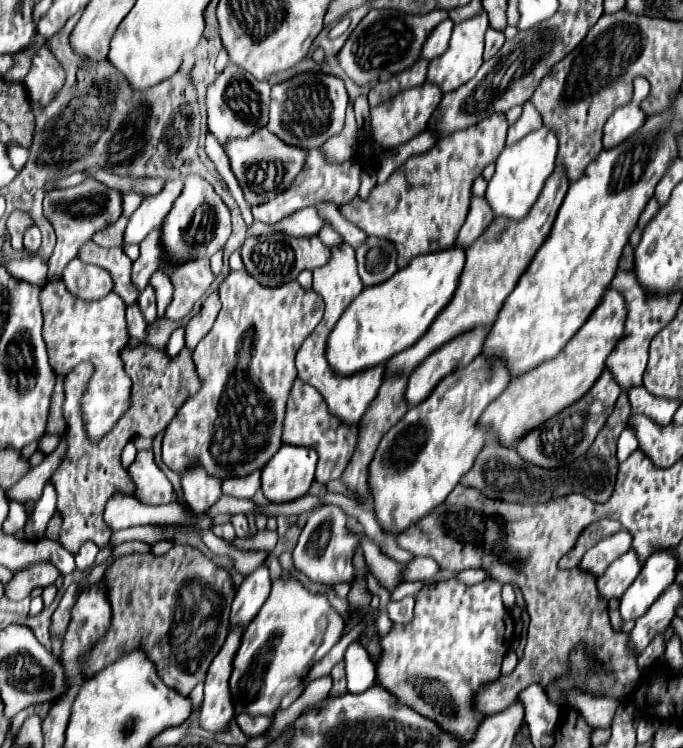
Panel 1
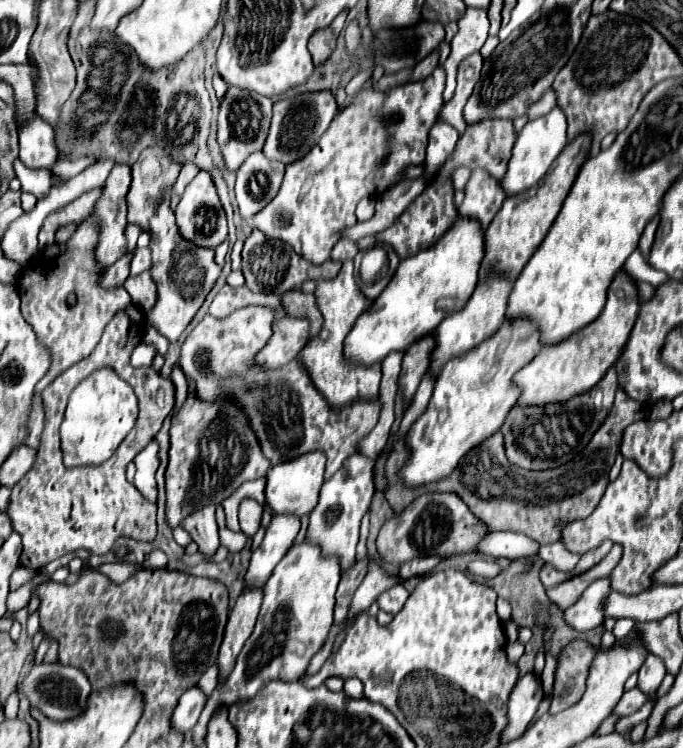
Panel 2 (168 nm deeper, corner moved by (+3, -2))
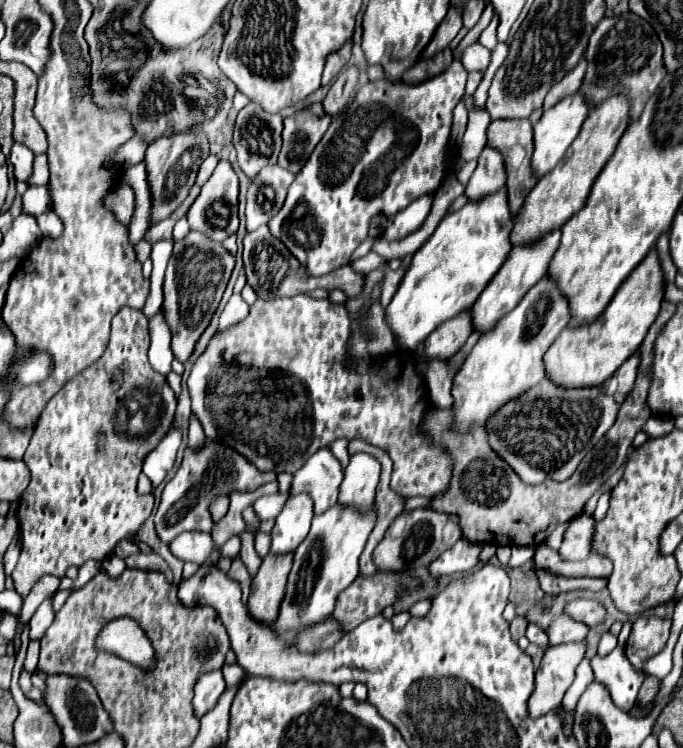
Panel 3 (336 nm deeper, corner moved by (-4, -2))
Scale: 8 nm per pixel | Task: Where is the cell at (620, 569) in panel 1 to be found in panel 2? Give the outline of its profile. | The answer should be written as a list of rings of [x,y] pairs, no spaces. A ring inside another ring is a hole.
[[[611,578],[593,582],[581,598],[565,610],[565,620],[579,632],[595,628],[605,620],[605,598],[611,594]]]

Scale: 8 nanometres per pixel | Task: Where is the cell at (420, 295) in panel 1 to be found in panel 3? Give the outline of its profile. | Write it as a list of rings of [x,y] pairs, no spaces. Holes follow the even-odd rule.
[[[506,186],[500,190],[500,194],[490,194],[488,198],[482,198],[480,202],[466,202],[460,210],[446,214],[430,240],[414,254],[412,264],[392,298],[390,306],[386,308],[386,322],[390,324],[392,332],[398,336],[400,346],[406,350],[416,350],[418,342],[424,342],[432,330],[436,330],[442,322],[458,316],[466,308],[470,308],[476,298],[482,294],[482,290],[488,286],[488,282],[494,278],[494,274],[500,270],[504,260],[510,254],[510,232],[512,232],[512,214],[508,208],[508,196]]]

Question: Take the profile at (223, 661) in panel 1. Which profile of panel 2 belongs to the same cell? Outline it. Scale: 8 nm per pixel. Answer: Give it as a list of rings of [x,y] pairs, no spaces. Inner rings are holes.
[[[261,590],[243,592],[237,598],[233,610],[229,612],[229,622],[225,626],[225,638],[219,650],[219,658],[217,658],[217,666],[221,666],[221,682],[225,682],[225,674],[233,670],[233,662],[237,660],[237,654],[241,652],[243,644],[253,632],[259,606],[261,606],[261,598],[263,598]]]

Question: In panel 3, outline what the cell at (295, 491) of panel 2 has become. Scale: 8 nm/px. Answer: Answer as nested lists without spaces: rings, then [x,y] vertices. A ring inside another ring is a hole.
[[[328,448],[318,450],[296,474],[292,482],[290,494],[306,492],[314,500],[314,512],[322,514],[332,504],[338,502],[340,482],[344,478],[344,470],[340,462],[332,456]]]

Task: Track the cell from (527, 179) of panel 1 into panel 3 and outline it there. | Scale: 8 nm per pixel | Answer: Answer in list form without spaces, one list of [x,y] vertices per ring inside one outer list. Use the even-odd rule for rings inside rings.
[[[576,92],[572,96],[566,96],[556,106],[552,106],[550,110],[544,110],[540,122],[534,126],[536,148],[534,148],[534,156],[532,156],[532,168],[536,170],[538,176],[544,176],[546,172],[550,172],[562,160],[564,152],[568,150],[568,146],[578,136],[580,126],[586,120],[588,112],[590,112],[590,104],[588,104],[588,100],[580,92]]]

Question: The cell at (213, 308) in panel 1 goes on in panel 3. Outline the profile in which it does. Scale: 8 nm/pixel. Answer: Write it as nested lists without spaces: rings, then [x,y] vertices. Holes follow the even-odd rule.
[[[304,294],[296,298],[256,300],[244,322],[218,332],[210,340],[188,378],[192,412],[202,422],[206,438],[240,450],[258,470],[276,474],[300,470],[316,450],[330,446],[338,438],[362,438],[390,454],[394,462],[390,488],[394,492],[406,498],[442,496],[452,476],[452,458],[422,430],[422,420],[432,404],[426,396],[424,376],[412,358],[414,354],[398,350],[390,358],[384,358],[384,362],[368,366],[364,360],[348,354],[350,336],[350,316],[342,304],[314,300]]]

